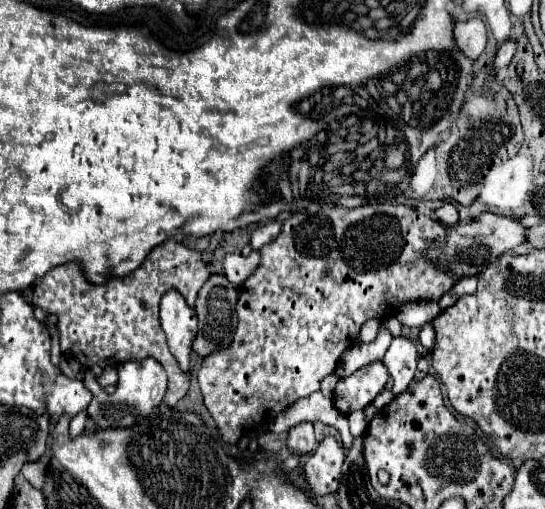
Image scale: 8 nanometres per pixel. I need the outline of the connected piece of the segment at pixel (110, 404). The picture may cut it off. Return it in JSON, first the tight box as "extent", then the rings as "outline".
{"extent":[88,357,166,429],"outline":[[[146,357],[142,361],[126,361],[118,365],[118,383],[116,393],[106,395],[100,391],[102,401],[92,401],[88,407],[88,413],[94,421],[96,429],[108,429],[108,427],[130,427],[138,423],[142,417],[148,417],[154,407],[160,405],[166,393],[166,371],[162,369],[162,363],[158,363],[152,357]]]}

